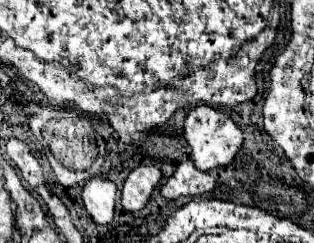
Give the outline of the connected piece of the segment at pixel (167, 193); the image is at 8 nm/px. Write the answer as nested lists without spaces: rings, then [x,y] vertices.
[[[189,159],[181,161],[175,169],[175,173],[159,187],[159,193],[165,199],[177,199],[177,197],[199,197],[203,193],[213,191],[215,179],[209,173],[199,171],[193,167]]]

